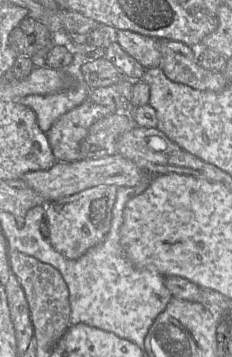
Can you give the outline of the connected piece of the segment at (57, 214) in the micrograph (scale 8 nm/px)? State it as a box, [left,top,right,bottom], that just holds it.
[45,185,118,260]

